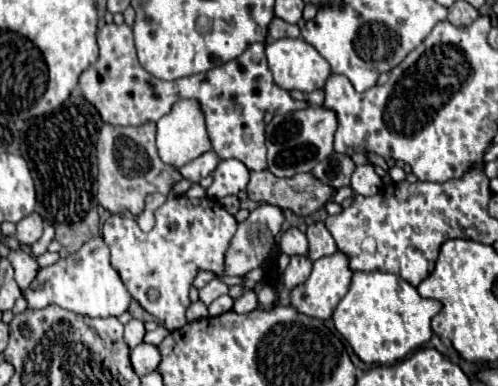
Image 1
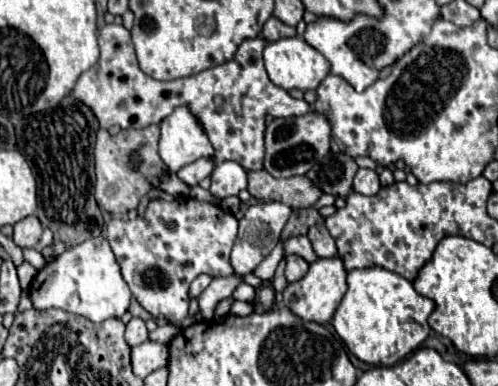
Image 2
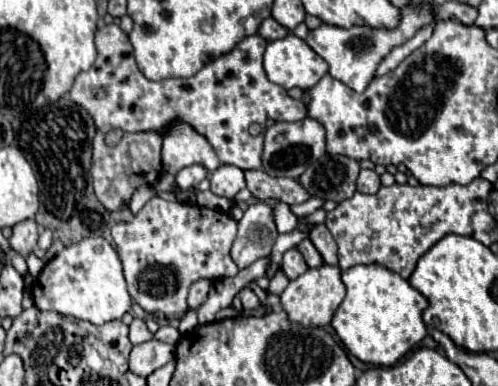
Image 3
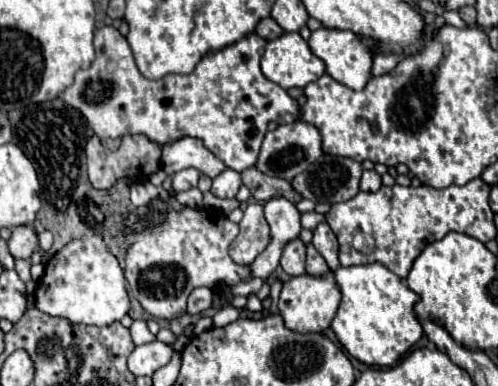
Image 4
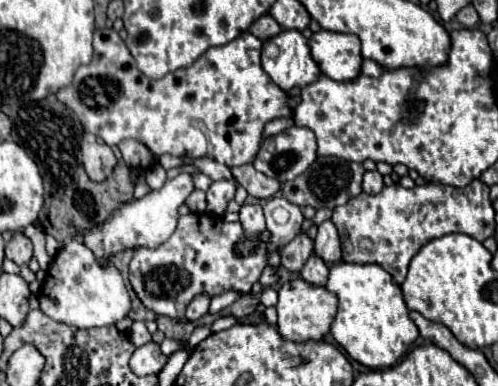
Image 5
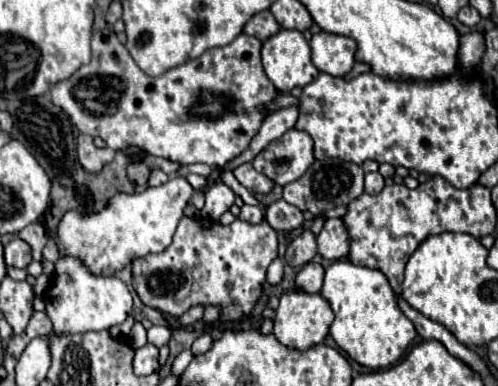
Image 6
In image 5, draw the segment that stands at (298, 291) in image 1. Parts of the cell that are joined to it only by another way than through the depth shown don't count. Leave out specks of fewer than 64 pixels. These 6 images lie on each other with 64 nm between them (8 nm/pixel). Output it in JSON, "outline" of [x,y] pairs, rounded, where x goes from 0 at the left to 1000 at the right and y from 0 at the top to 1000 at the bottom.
{"outline":[[[606,725],[574,731],[558,756],[558,860],[570,881],[586,886],[618,886],[618,881],[647,881],[663,839],[675,819],[675,767],[663,762],[655,746],[631,746]]]}

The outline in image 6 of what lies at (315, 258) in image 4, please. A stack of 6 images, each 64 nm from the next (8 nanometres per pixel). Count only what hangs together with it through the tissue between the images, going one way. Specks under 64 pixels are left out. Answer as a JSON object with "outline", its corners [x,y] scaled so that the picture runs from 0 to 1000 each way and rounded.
{"outline":[[[618,679],[594,715],[594,746],[618,762],[635,762],[647,746],[647,725],[651,725],[651,694],[643,684]]]}

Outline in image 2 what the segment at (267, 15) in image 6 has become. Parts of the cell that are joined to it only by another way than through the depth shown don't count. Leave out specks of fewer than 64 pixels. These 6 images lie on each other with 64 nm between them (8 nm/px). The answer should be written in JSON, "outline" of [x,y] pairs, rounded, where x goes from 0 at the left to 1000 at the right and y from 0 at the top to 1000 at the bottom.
{"outline":[[[542,41],[542,47],[534,52],[530,73],[526,73],[526,93],[530,93],[530,104],[538,104],[538,109],[562,104],[562,98],[574,98],[574,93],[590,93],[590,88],[594,88],[594,73],[566,62],[566,57],[562,57],[558,47],[550,47],[550,41]]]}

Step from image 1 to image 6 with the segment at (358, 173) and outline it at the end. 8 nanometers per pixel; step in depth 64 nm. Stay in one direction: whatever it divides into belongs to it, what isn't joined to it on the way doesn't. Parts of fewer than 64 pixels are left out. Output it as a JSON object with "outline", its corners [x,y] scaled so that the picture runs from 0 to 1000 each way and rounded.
{"outline":[[[763,446],[735,451],[735,482],[731,482],[735,503],[759,503],[759,497],[767,497],[767,487],[771,487],[771,461]]]}

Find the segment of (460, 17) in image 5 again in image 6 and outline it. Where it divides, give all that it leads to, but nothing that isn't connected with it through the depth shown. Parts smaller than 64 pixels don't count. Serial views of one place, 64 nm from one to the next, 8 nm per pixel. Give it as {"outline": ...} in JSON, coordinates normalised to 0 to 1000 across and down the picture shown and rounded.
{"outline":[[[932,16],[924,31],[920,31],[920,52],[936,67],[956,67],[964,57],[964,36],[948,21],[948,16]]]}

